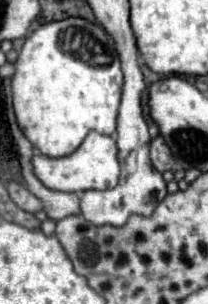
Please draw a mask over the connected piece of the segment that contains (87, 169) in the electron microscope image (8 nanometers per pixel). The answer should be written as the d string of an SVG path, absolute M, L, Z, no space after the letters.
M90 131L84 139L84 143L66 157L60 159L52 159L46 155L34 155L32 157L32 167L34 167L34 175L48 187L54 191L88 191L88 189L112 189L118 183L118 161L116 161L116 141L114 137Z

